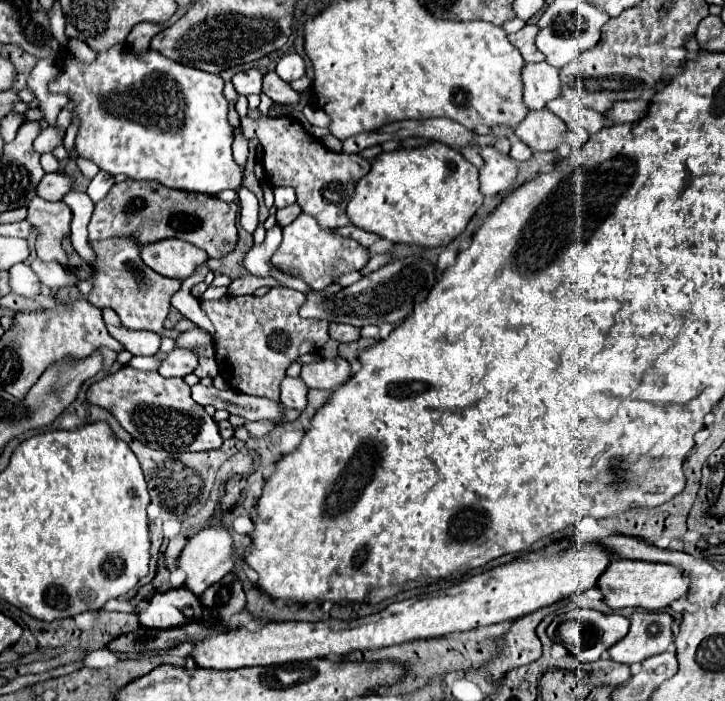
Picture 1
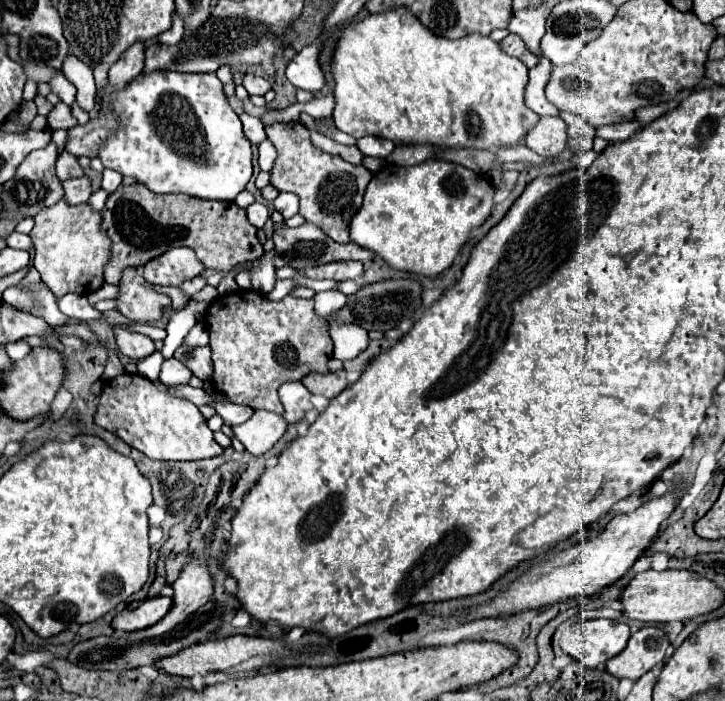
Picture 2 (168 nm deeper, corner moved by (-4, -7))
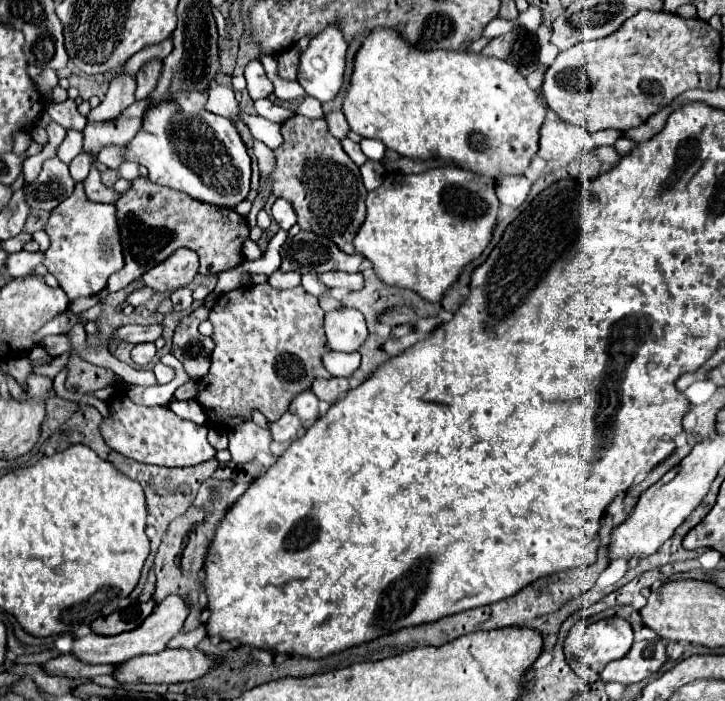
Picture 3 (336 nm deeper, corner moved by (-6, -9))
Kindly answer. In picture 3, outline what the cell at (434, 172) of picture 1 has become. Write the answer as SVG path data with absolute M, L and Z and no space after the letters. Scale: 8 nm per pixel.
M457 166L431 168L421 174L391 172L385 176L383 186L367 194L365 204L367 216L353 240L355 252L363 254L373 264L375 274L385 284L413 290L429 302L439 302L443 298L443 292L459 278L463 268L481 256L481 252L493 238L499 210L495 180L481 176L479 190L479 174Z

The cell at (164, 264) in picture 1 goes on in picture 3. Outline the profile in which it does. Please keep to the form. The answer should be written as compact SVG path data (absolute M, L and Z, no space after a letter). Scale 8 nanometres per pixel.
M179 248L167 260L147 270L143 274L143 280L145 280L145 286L157 292L177 290L181 286L187 286L197 276L197 268L199 268L197 254L193 250Z

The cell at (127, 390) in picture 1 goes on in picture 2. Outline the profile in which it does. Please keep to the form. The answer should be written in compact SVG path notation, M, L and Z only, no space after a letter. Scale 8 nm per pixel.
M121 374L105 384L99 396L95 424L121 436L121 440L141 450L151 460L203 460L223 454L207 420L193 402L167 392L163 384L151 382L139 374Z

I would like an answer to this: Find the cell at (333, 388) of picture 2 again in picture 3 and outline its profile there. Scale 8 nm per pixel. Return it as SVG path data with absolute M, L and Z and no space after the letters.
M317 378L311 386L311 392L315 392L315 396L319 400L325 400L329 404L339 400L347 390L349 390L347 378L329 378L329 380L327 378Z

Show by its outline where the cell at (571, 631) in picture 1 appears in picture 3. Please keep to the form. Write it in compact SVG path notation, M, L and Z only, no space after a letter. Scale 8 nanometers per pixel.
M607 618L587 626L581 646L575 656L587 664L609 664L623 658L633 644L633 630L625 618Z

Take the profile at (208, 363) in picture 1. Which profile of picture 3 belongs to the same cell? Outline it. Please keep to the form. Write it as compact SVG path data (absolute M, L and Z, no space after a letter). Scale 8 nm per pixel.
M199 306L197 310L193 310L189 316L185 316L177 328L175 328L175 336L173 336L173 350L171 354L175 354L177 360L183 362L187 374L193 380L199 380L207 374L209 370L209 356L211 356L211 344L213 340L199 334L199 324L209 316L209 308L207 306Z

